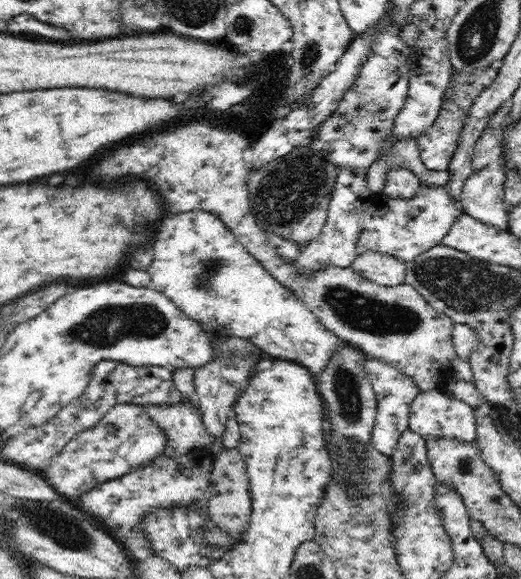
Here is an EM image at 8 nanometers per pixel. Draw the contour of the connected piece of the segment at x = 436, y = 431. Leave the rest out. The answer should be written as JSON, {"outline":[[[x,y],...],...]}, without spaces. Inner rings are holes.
{"outline":[[[438,390],[420,391],[412,401],[409,412],[409,429],[422,435],[424,440],[431,438],[450,438],[460,441],[474,441],[476,436],[476,417],[474,409],[454,396]]]}

